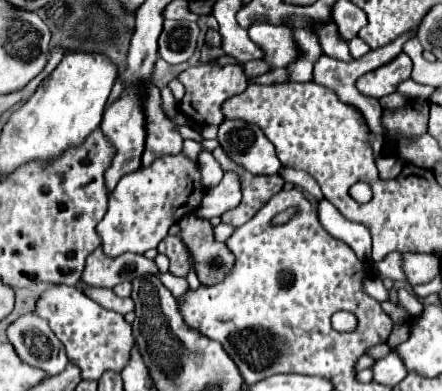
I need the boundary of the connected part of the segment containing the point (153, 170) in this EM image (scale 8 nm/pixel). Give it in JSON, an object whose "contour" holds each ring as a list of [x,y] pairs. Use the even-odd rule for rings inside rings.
{"contour":[[[183,154],[159,158],[151,166],[123,176],[109,194],[107,214],[97,224],[103,252],[109,254],[109,258],[115,258],[125,252],[143,254],[149,248],[157,248],[167,236],[169,226],[199,206],[203,192],[205,188],[201,186],[199,166]]]}

